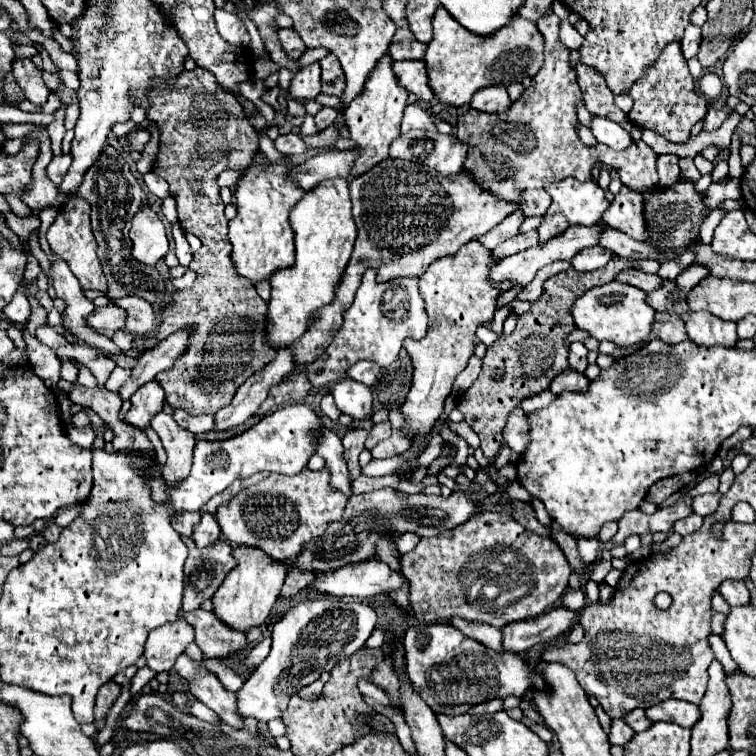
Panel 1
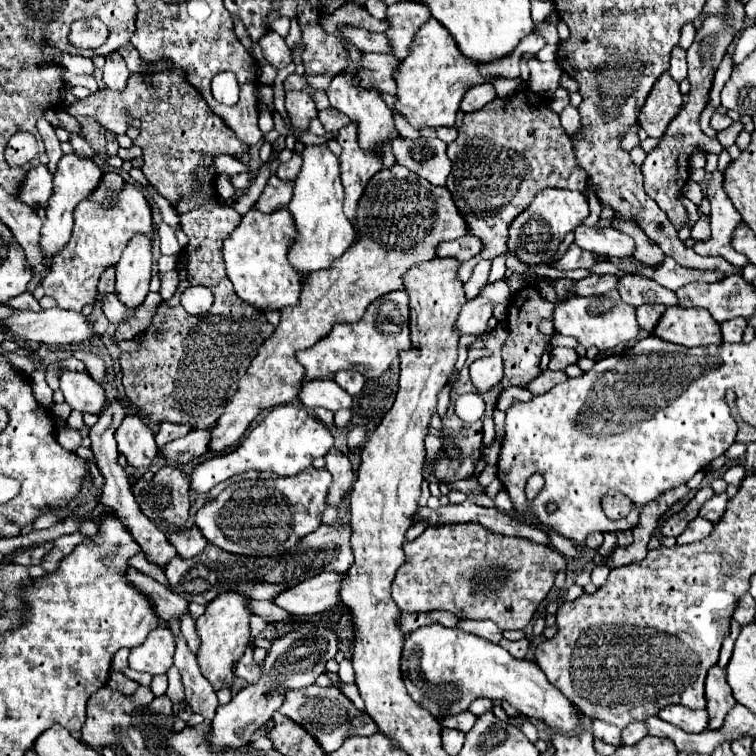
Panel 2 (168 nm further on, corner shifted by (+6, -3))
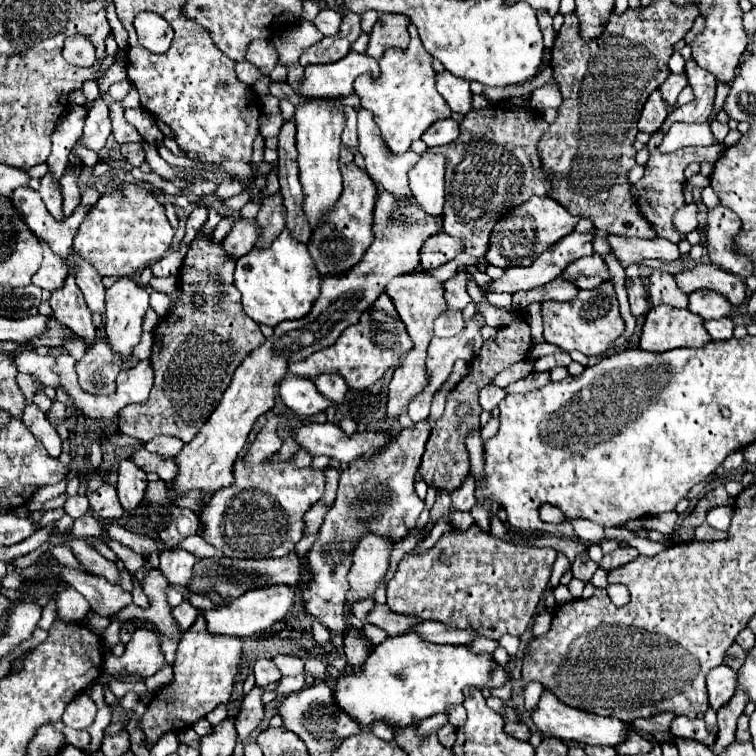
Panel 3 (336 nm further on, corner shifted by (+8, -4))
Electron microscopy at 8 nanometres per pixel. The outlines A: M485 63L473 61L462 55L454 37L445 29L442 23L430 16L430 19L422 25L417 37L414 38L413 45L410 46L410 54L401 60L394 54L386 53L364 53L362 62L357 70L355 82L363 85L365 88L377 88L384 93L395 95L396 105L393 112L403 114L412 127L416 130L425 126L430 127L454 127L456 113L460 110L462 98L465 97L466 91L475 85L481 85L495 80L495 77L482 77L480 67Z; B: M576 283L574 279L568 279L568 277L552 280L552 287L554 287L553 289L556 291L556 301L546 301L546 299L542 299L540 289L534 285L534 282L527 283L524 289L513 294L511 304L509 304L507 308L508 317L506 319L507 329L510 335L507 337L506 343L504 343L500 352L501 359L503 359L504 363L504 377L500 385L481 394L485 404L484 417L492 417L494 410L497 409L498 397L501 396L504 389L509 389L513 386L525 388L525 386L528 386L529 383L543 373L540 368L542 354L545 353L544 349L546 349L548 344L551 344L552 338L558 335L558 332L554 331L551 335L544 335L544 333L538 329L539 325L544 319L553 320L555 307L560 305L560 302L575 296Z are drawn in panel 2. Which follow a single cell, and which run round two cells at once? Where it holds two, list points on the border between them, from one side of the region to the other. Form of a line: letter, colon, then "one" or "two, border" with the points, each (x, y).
A: two, border (401, 60), (395, 76), (396, 94)
B: one

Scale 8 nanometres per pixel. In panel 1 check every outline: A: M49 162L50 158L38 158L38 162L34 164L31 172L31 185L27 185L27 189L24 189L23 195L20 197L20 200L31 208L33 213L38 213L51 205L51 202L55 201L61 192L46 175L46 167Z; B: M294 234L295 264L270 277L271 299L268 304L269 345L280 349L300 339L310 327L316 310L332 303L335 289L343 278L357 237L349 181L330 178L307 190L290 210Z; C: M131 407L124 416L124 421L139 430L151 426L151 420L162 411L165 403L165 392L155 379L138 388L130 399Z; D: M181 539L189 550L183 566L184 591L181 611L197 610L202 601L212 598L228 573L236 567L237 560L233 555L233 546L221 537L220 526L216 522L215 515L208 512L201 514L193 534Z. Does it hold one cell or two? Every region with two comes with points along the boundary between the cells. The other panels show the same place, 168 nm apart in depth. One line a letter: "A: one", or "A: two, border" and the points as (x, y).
A: one
B: one
C: one
D: two, border (189, 536), (200, 547), (221, 539)

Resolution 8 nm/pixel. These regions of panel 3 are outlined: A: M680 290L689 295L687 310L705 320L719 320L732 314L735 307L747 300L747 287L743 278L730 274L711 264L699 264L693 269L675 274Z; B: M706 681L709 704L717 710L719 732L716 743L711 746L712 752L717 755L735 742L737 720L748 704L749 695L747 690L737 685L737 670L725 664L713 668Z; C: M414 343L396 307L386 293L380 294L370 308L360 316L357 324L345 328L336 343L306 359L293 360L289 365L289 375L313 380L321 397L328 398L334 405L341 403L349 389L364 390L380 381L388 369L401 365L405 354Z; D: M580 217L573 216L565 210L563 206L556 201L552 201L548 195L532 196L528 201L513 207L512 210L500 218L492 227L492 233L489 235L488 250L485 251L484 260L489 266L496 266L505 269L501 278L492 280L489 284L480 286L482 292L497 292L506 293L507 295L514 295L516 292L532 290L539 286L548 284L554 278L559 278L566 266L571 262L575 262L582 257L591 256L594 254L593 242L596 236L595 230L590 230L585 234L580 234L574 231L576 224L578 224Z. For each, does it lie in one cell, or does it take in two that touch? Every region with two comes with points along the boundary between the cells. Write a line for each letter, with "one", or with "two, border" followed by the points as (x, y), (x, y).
A: two, border (689, 295), (694, 290), (709, 289), (721, 294), (734, 308)
B: two, border (737, 685), (731, 697), (717, 710)
C: two, border (313, 381), (321, 373), (336, 373), (345, 381), (349, 388)
D: two, border (573, 231), (550, 245), (530, 263), (511, 265), (505, 269)

